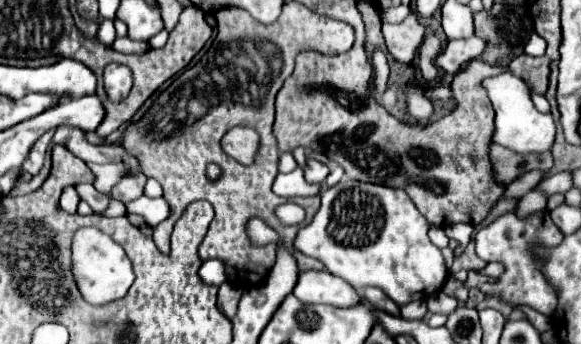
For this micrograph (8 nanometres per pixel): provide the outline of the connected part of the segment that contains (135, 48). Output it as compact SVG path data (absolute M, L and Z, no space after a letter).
M129 37L117 38L112 48L124 54L144 54L150 49L147 42L131 40Z

